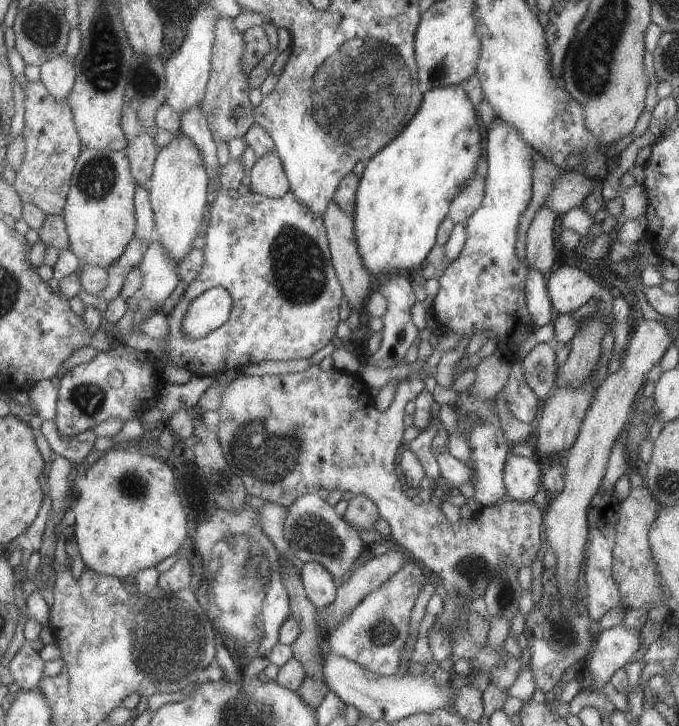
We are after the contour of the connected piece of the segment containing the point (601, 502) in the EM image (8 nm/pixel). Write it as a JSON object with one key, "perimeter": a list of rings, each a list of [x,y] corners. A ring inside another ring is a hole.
{"perimeter":[[[602,485],[600,486],[600,490],[596,492],[596,496],[594,496],[592,502],[590,502],[590,508],[588,508],[588,546],[587,552],[585,556],[584,564],[584,580],[588,583],[589,596],[587,602],[589,606],[587,610],[589,611],[589,616],[591,621],[599,621],[599,619],[605,615],[606,612],[609,612],[611,609],[617,608],[621,604],[621,595],[619,594],[618,586],[613,578],[613,549],[617,542],[617,533],[615,530],[616,524],[618,524],[618,520],[620,519],[619,511],[621,501],[618,500],[616,492],[602,492]]]}

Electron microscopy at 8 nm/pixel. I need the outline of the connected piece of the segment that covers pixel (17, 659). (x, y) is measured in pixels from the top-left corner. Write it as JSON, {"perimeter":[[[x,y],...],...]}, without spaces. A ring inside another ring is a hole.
{"perimeter":[[[25,640],[19,652],[8,665],[11,676],[20,691],[35,690],[43,678],[45,662],[39,653],[34,650],[29,640]]]}

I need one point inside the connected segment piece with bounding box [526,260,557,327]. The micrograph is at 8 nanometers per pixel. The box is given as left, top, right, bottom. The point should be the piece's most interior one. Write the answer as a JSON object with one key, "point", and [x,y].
{"point":[537,297]}

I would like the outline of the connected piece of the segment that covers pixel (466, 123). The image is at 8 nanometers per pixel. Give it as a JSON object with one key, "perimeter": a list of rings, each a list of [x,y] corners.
{"perimeter":[[[462,84],[423,94],[418,111],[405,128],[366,164],[357,189],[354,238],[370,274],[411,275],[413,269],[425,266],[450,203],[477,172],[480,144],[476,108]]]}

